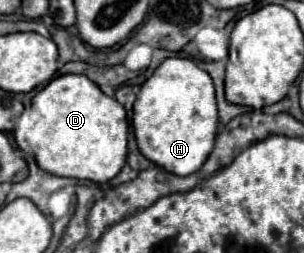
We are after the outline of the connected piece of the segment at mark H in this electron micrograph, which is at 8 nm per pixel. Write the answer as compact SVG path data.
M184 57L164 59L134 101L134 135L140 153L174 175L192 175L206 161L218 131L212 77Z

